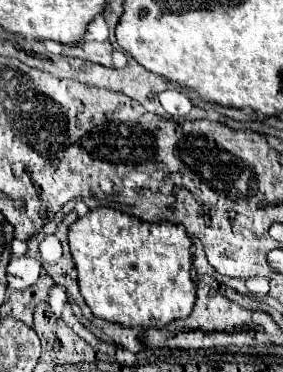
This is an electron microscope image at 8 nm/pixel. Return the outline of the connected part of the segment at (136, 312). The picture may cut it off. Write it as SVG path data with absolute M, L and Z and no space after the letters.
M96 207L70 225L68 241L82 297L94 317L124 327L162 329L192 313L196 283L190 277L192 241L184 225L148 223L112 207Z

